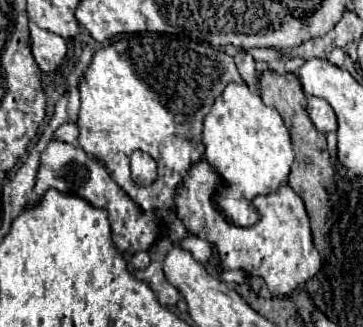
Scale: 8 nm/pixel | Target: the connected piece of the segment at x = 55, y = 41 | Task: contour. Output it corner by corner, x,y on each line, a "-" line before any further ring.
29,22
29,38
31,38
31,52
37,66
43,72
53,72
67,54
65,40
47,30
39,30
35,22

